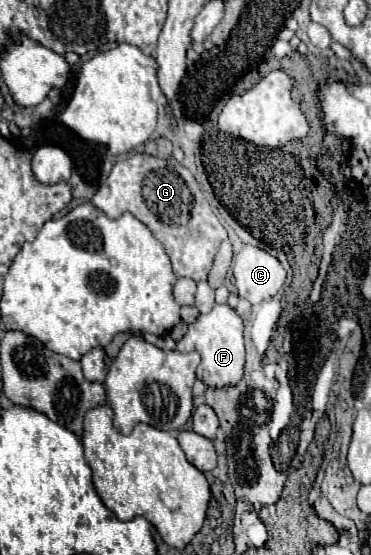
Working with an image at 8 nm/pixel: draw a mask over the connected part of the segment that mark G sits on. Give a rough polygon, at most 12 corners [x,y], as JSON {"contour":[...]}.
{"contour":[[174,159],[116,161],[92,205],[132,213],[176,277],[204,281],[226,229]]}

